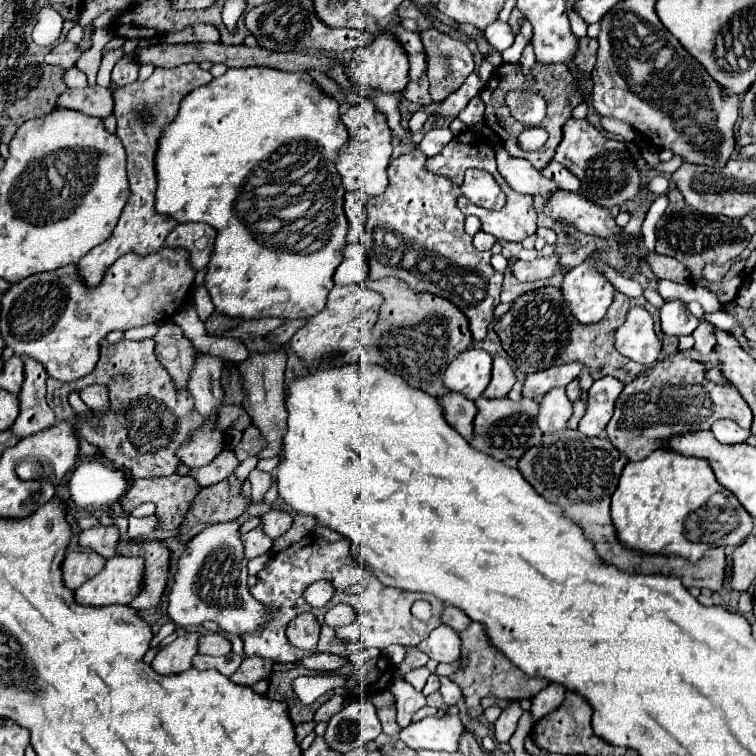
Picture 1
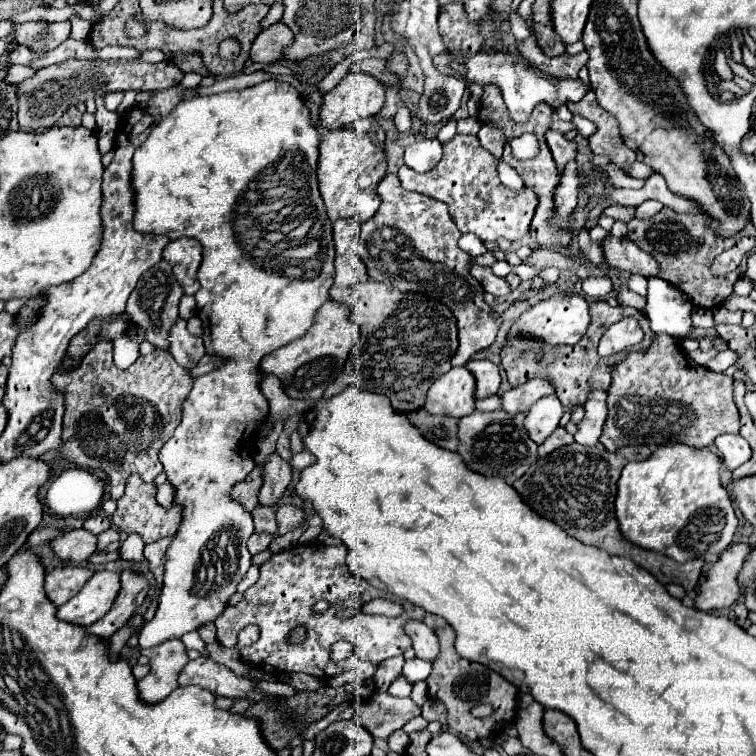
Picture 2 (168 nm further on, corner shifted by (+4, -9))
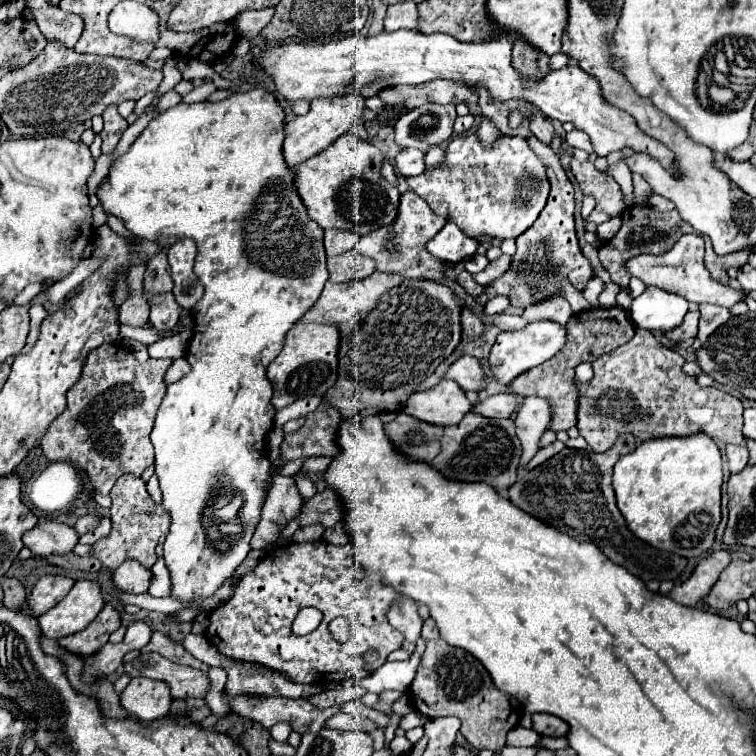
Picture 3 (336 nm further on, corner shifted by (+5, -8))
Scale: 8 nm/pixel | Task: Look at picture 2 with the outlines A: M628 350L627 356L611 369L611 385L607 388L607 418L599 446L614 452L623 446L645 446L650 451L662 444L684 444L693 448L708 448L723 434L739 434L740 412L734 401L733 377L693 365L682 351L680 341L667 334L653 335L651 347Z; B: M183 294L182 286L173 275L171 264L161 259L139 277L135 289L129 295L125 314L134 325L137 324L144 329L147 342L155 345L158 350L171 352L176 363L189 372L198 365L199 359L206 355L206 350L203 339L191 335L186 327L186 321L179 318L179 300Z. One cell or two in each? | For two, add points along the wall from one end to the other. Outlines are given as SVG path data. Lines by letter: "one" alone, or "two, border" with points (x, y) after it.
A: one
B: two, border (178, 316), (167, 330), (168, 349)

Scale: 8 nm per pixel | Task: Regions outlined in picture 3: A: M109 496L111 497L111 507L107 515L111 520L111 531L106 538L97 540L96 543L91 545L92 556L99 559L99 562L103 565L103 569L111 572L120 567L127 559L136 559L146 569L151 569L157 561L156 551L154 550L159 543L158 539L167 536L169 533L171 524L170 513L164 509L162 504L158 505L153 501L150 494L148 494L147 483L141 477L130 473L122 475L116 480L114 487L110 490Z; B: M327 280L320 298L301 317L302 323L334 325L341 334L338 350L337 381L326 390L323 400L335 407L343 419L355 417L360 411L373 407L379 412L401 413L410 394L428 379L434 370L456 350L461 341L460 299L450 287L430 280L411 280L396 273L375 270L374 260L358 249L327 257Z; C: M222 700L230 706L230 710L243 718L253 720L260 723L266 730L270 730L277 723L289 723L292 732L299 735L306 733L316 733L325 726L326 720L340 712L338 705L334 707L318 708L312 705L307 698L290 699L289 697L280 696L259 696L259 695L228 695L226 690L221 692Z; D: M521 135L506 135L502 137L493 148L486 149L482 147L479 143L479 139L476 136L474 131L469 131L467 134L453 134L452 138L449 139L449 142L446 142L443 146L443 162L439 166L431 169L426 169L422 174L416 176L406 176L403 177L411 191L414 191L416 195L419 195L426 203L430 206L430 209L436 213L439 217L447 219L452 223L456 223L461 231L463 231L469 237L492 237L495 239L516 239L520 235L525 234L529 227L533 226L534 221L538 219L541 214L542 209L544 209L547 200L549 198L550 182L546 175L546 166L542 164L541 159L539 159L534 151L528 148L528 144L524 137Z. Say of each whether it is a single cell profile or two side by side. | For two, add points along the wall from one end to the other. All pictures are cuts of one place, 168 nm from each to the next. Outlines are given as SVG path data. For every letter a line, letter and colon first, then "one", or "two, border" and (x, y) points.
A: one
B: two, border (374, 269), (368, 276), (361, 279), (344, 282), (328, 280)
C: one
D: one

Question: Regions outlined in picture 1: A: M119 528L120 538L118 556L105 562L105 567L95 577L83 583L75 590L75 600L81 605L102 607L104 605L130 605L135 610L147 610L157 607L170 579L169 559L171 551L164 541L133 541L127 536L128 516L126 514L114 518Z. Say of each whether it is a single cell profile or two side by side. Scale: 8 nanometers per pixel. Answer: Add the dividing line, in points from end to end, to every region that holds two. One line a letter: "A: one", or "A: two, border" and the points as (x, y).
A: two, border (118, 556), (140, 556), (144, 560), (143, 585), (130, 604)

